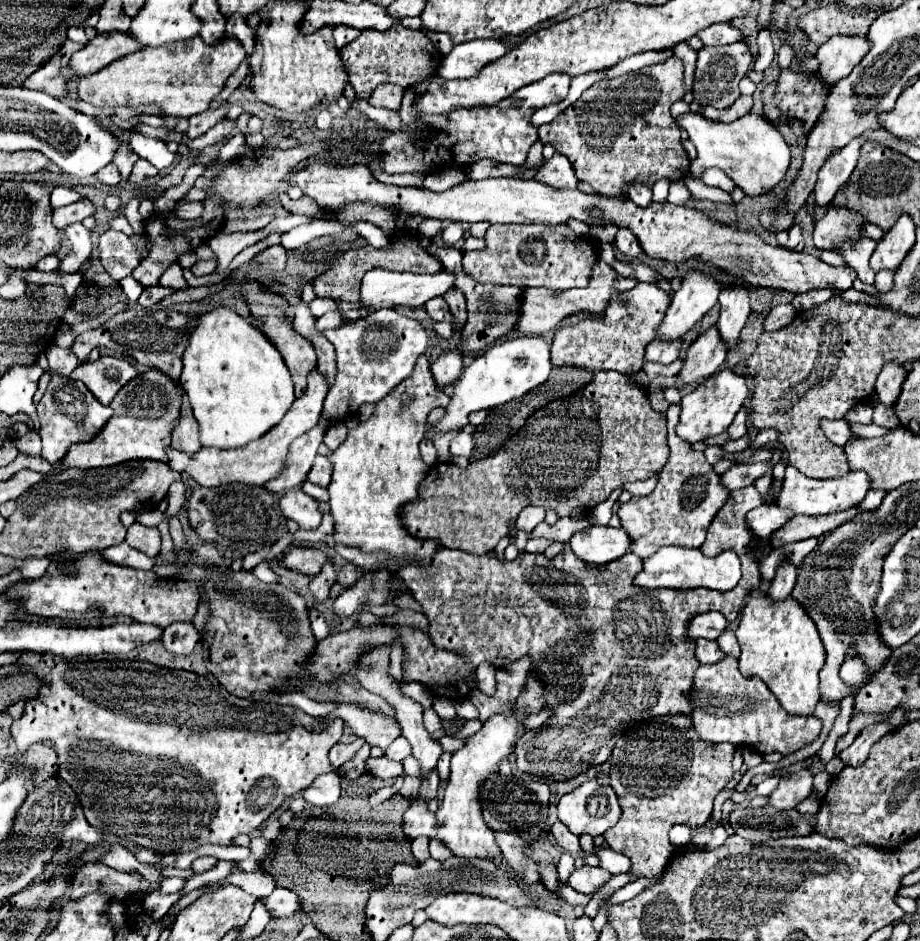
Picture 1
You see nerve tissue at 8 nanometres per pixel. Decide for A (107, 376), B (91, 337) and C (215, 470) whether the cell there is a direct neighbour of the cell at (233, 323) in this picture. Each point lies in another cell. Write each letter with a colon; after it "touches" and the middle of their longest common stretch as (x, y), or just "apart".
A: apart
B: touches (184, 348)
C: touches (254, 439)

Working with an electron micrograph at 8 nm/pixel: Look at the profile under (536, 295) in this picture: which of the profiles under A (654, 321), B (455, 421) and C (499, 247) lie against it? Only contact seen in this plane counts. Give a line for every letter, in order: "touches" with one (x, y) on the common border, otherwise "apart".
A: touches (609, 300)
B: touches (530, 334)
C: touches (566, 289)

